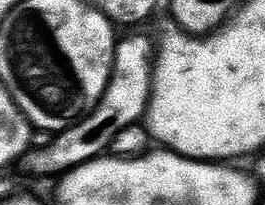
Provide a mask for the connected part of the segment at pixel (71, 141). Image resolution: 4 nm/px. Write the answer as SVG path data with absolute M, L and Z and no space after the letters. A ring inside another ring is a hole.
M127 38L115 47L115 68L111 72L111 82L103 99L95 105L86 118L80 118L74 126L58 131L48 146L36 145L27 151L21 159L21 167L35 178L55 178L92 162L94 158L104 157L111 141L122 130L127 130L135 121L142 119L147 112L147 103L151 100L151 79L153 77L153 46L143 38Z

